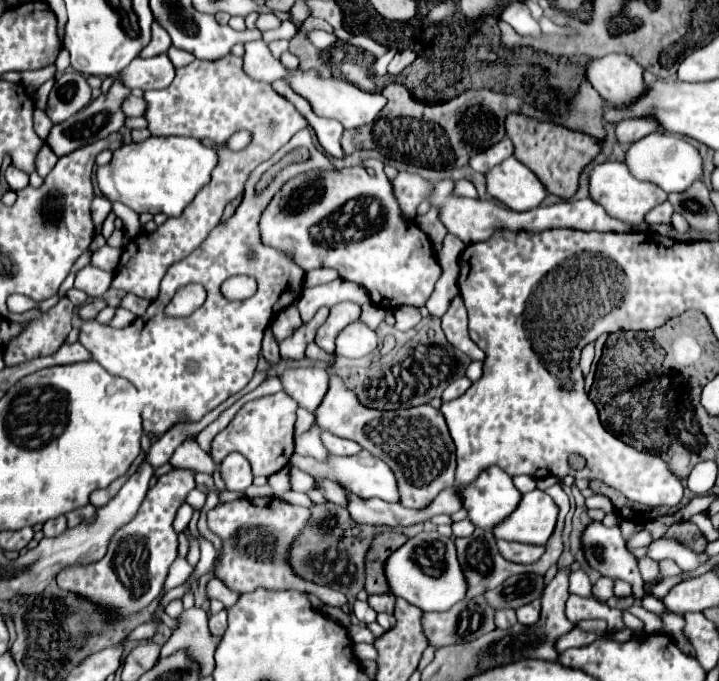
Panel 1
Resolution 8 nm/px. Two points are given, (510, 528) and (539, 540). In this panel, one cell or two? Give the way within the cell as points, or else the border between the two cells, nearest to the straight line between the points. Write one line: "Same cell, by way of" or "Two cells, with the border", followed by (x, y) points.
Same cell, by way of (530, 535)

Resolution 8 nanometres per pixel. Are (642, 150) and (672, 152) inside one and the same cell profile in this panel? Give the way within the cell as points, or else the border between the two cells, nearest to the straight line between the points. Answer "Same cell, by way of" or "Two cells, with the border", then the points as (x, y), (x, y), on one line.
Same cell, by way of (657, 149)

